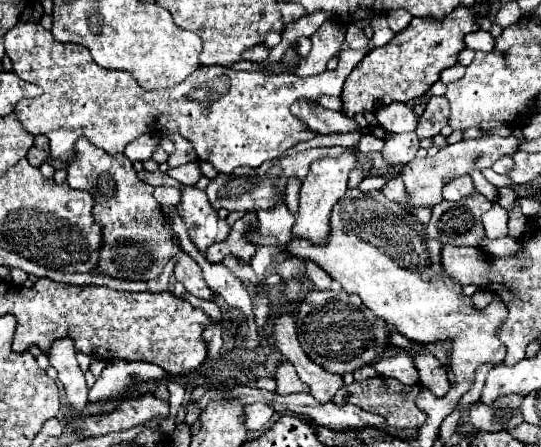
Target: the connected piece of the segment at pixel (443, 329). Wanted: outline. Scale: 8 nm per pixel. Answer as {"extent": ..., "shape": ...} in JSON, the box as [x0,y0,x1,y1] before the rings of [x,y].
{"extent":[286,188,506,392],"shape":[[[352,188],[334,206],[330,216],[330,226],[332,226],[332,238],[326,246],[314,246],[308,240],[290,240],[286,244],[286,250],[294,252],[294,256],[314,260],[334,280],[338,280],[348,294],[358,294],[362,304],[366,304],[366,308],[370,308],[378,318],[382,318],[390,328],[394,328],[408,340],[426,344],[426,342],[452,338],[454,346],[448,358],[450,358],[450,368],[456,376],[454,388],[458,388],[460,392],[470,390],[472,374],[482,362],[500,364],[500,360],[504,360],[506,348],[498,338],[498,330],[502,326],[502,320],[506,320],[506,304],[502,304],[500,296],[494,296],[494,300],[484,310],[476,310],[472,306],[472,300],[464,296],[462,286],[452,282],[442,272],[440,268],[442,244],[438,244],[438,240],[430,240],[424,232],[424,226],[406,208],[402,208],[396,202],[388,202],[380,190],[364,194],[358,188]]]}

